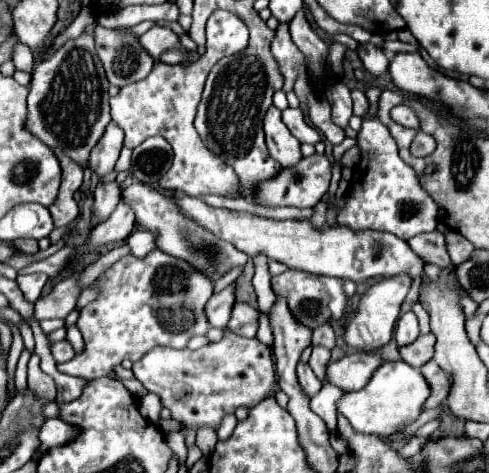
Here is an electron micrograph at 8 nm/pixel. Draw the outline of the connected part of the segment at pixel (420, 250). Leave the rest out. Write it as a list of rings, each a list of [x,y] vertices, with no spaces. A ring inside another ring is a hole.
[[[428,232],[428,234],[418,234],[408,240],[408,246],[414,250],[416,256],[420,256],[428,264],[436,264],[440,268],[450,266],[450,256],[446,250],[446,240],[442,232]]]

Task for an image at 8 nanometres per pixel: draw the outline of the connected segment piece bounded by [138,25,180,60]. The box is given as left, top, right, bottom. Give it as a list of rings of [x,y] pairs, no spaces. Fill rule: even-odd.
[[[158,25],[150,28],[146,34],[138,36],[138,42],[142,42],[142,48],[144,48],[154,60],[158,60],[158,56],[160,56],[164,50],[170,50],[170,48],[180,46],[178,36],[176,36],[170,28]]]

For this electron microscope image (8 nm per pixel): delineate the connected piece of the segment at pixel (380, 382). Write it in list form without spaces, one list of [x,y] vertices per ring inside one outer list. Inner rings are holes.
[[[404,360],[398,362],[384,362],[370,382],[356,392],[348,392],[338,402],[338,412],[344,414],[352,428],[358,432],[392,436],[398,430],[404,430],[408,424],[418,420],[426,398],[430,396],[430,384],[422,376],[420,370],[412,368]]]

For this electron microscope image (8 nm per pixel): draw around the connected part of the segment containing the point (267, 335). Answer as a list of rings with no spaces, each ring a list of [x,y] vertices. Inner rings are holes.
[[[260,313],[259,316],[259,327],[256,337],[260,342],[266,344],[270,348],[273,346],[273,334],[267,315]]]

